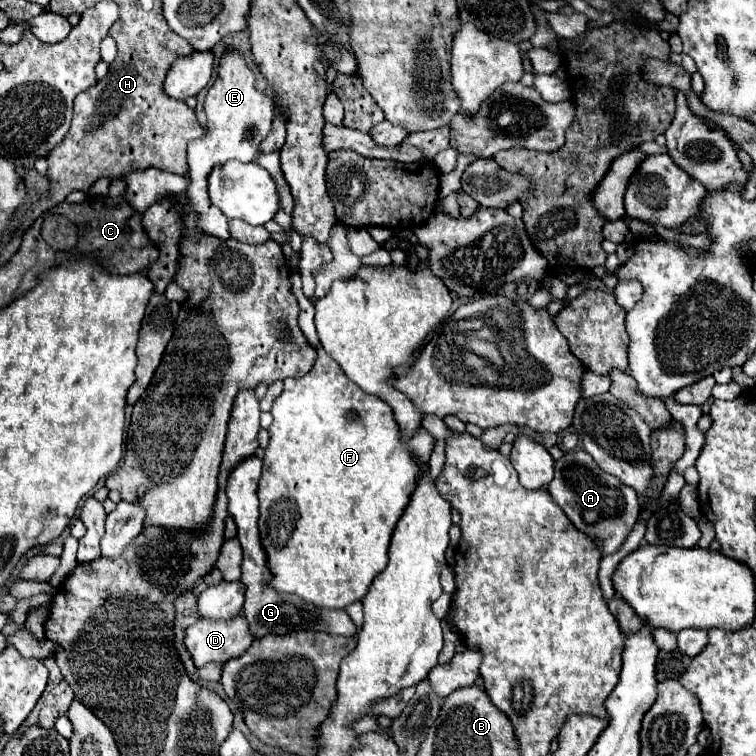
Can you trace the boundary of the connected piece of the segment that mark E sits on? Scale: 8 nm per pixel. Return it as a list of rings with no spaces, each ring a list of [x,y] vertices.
[[[229,52],[217,70],[217,80],[209,88],[205,98],[205,114],[207,114],[207,132],[203,138],[193,140],[189,144],[187,164],[189,164],[189,186],[187,200],[195,204],[195,212],[199,212],[199,228],[203,232],[211,232],[211,236],[219,236],[221,240],[229,240],[227,218],[219,208],[211,208],[211,200],[207,200],[207,176],[213,166],[225,164],[227,160],[253,162],[257,156],[257,146],[271,130],[271,122],[275,116],[275,104],[269,96],[255,90],[255,76],[245,64],[245,58],[239,52]]]

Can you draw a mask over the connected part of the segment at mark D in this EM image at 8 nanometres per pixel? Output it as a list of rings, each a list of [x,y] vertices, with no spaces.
[[[243,614],[231,620],[197,620],[187,628],[185,646],[191,652],[197,668],[207,662],[227,662],[241,656],[253,642]]]

